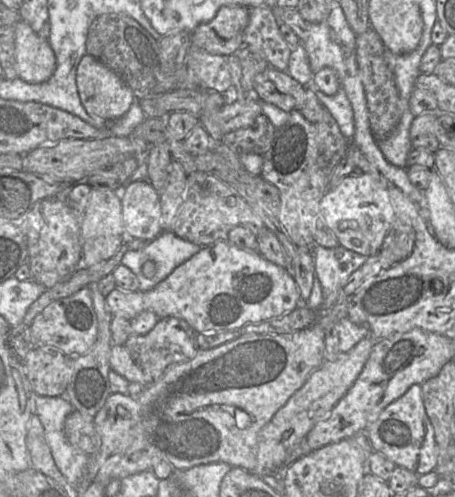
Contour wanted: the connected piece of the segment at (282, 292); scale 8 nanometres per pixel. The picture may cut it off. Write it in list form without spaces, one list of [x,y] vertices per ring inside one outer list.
[[[218,241],[201,247],[195,255],[178,265],[151,290],[132,292],[116,288],[105,296],[105,301],[113,315],[132,319],[141,312],[151,311],[158,318],[174,317],[185,321],[197,333],[237,330],[245,324],[279,317],[298,306],[304,306],[298,286],[285,268],[228,241]]]

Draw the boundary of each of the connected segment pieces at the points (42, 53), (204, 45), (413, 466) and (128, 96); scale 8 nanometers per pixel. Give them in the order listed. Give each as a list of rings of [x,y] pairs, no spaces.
[[[20,19],[14,43],[18,78],[33,84],[47,81],[56,65],[54,51],[47,39],[39,37],[28,23]]]
[[[223,6],[211,21],[190,32],[191,46],[224,56],[236,54],[243,46],[243,31],[248,22],[248,8]]]
[[[412,385],[401,397],[390,403],[364,432],[373,450],[397,467],[417,475],[435,471],[438,463],[438,445],[434,428],[425,411],[420,385]]]
[[[84,55],[79,62],[76,84],[85,109],[107,121],[122,118],[136,101],[126,82],[91,55]]]

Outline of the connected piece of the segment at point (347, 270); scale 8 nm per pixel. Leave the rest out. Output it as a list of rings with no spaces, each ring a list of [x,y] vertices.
[[[315,245],[312,248],[312,254],[315,263],[315,280],[306,306],[317,310],[322,305],[322,308],[328,309],[337,301],[340,294],[343,293],[343,288],[351,274],[362,266],[368,257],[342,246],[326,248]]]

